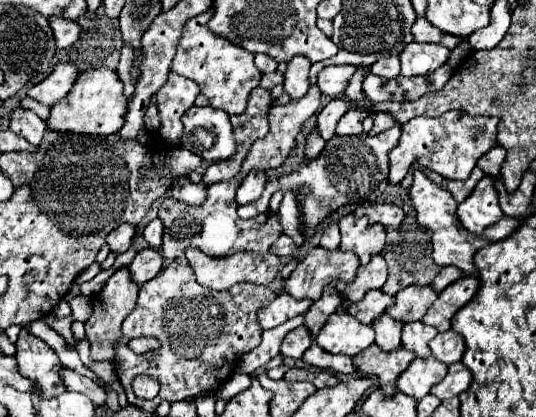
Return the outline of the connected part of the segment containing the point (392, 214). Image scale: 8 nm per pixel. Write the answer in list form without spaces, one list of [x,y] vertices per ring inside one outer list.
[[[374,204],[374,206],[360,206],[356,208],[354,216],[368,216],[372,224],[382,224],[386,228],[398,228],[404,220],[404,212],[396,204]]]

